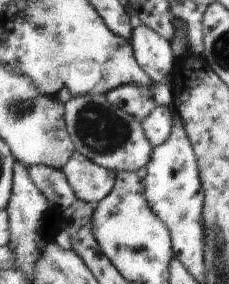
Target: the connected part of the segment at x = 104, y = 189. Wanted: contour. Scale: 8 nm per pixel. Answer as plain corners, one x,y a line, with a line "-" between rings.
74,151
62,168
75,196
95,206
111,192
115,184
116,171
110,171

